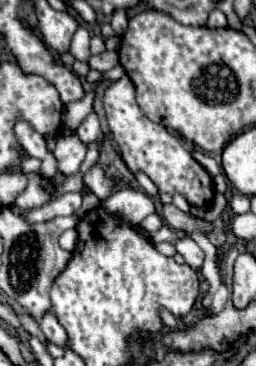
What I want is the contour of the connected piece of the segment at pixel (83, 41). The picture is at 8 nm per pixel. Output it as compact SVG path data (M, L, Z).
M79 27L77 33L73 35L69 53L71 53L77 61L87 61L87 59L91 57L91 53L89 53L89 33L87 33L83 27Z

